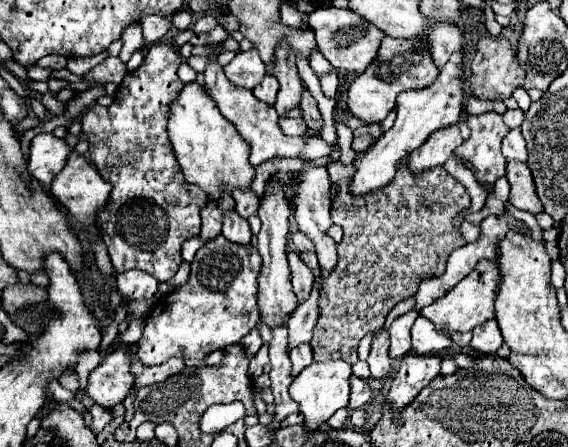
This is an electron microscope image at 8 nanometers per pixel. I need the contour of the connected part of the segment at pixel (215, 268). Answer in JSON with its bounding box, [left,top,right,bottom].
[137,236,261,366]

